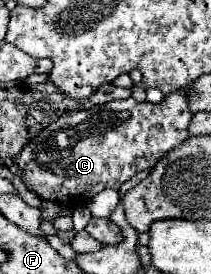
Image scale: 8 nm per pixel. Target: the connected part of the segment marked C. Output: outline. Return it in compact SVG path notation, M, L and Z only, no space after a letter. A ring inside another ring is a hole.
M175 91L167 95L161 103L149 103L149 101L135 101L133 97L123 101L109 101L105 105L95 105L91 109L81 111L65 111L65 115L59 117L59 121L51 123L47 129L43 129L27 147L23 147L19 155L17 167L25 173L27 187L45 201L57 201L67 207L85 205L91 197L95 197L99 191L113 187L119 189L125 181L135 177L141 171L153 169L153 165L173 147L183 143L189 137L189 121L193 113L189 109L189 93L187 91Z

